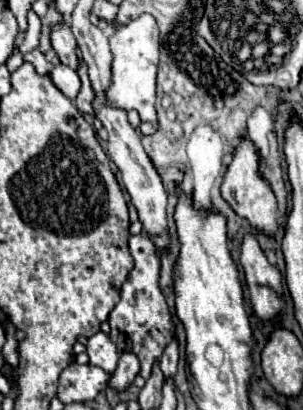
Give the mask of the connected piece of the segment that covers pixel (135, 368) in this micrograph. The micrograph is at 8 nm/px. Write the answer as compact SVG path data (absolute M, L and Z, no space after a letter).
M124 352L120 354L120 360L118 360L118 366L114 370L114 374L110 376L110 382L108 386L116 392L124 392L136 378L136 374L140 372L140 362L134 354L130 352Z

